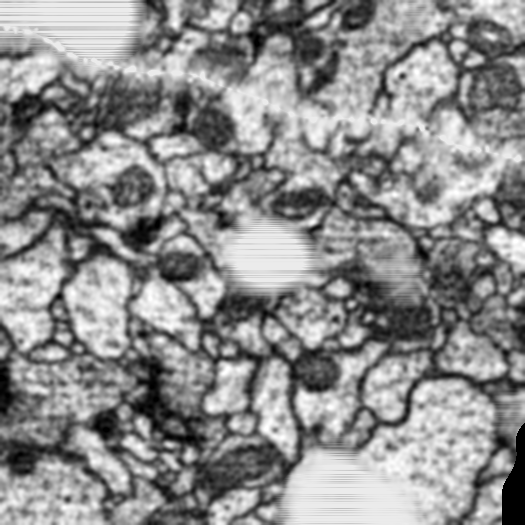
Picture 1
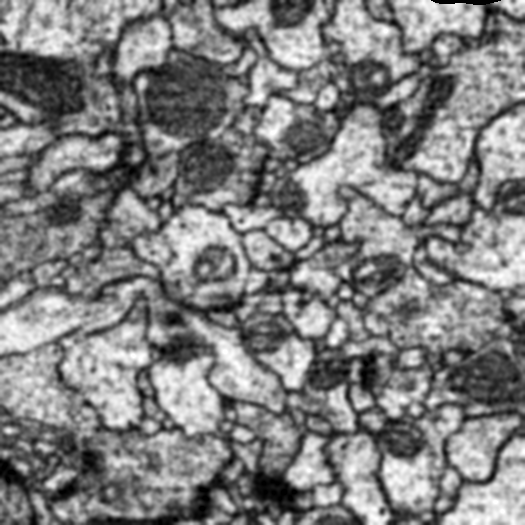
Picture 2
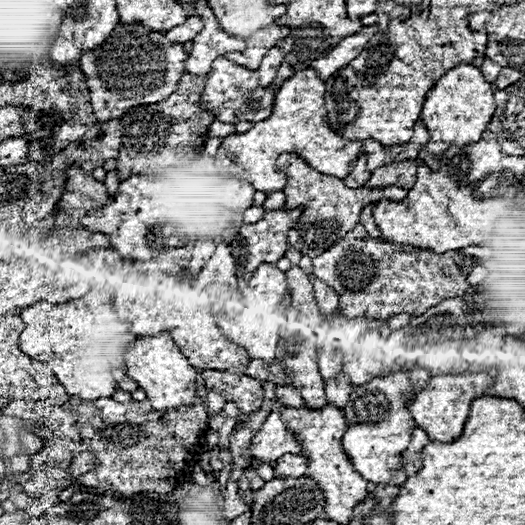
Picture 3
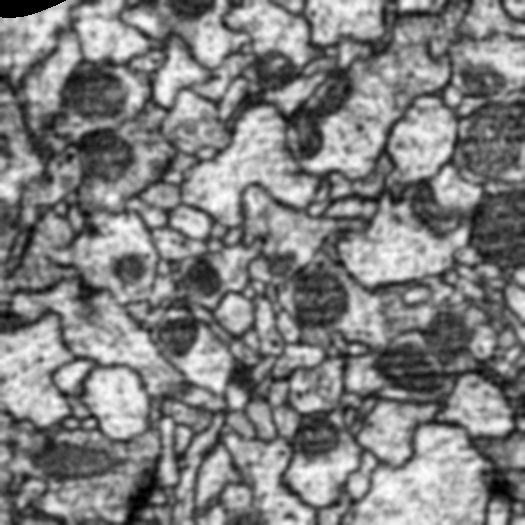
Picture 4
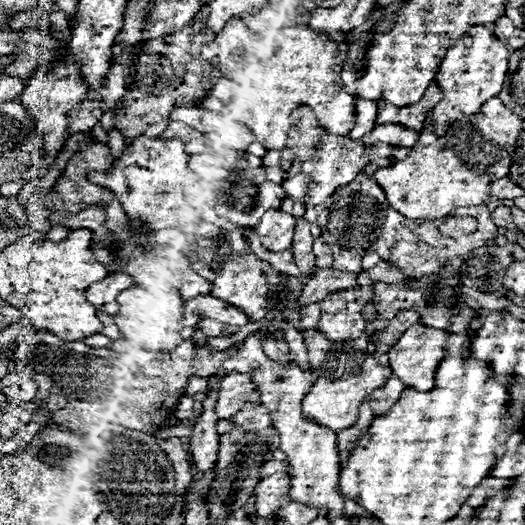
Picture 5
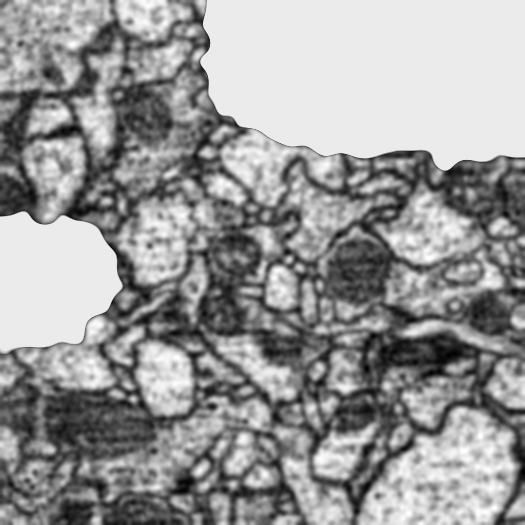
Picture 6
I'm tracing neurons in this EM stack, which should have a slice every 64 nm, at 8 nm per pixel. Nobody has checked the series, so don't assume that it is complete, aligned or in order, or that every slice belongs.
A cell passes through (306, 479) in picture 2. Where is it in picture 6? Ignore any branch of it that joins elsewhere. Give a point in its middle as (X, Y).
(245, 450)

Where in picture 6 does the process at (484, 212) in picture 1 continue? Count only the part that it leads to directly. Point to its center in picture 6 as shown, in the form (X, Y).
(504, 228)

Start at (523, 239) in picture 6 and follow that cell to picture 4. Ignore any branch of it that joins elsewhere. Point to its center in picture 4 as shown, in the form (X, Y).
(487, 271)

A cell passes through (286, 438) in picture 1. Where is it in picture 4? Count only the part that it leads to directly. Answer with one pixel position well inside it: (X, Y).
(292, 524)

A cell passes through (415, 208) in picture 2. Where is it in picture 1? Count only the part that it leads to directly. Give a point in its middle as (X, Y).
(340, 146)

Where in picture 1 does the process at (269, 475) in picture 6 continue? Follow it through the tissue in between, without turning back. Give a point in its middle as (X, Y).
(237, 424)

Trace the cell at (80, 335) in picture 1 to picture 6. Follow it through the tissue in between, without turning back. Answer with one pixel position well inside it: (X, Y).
(166, 375)

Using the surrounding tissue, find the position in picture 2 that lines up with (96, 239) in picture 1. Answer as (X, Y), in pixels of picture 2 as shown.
(179, 313)

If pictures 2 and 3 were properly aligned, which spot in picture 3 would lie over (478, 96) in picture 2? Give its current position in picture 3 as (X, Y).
(423, 56)

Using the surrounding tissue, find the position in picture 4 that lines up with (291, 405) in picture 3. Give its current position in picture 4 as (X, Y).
(241, 431)

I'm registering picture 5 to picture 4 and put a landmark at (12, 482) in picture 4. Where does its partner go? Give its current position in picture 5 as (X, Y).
(34, 395)

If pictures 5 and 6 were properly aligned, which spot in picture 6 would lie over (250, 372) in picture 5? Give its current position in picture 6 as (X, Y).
(263, 429)

